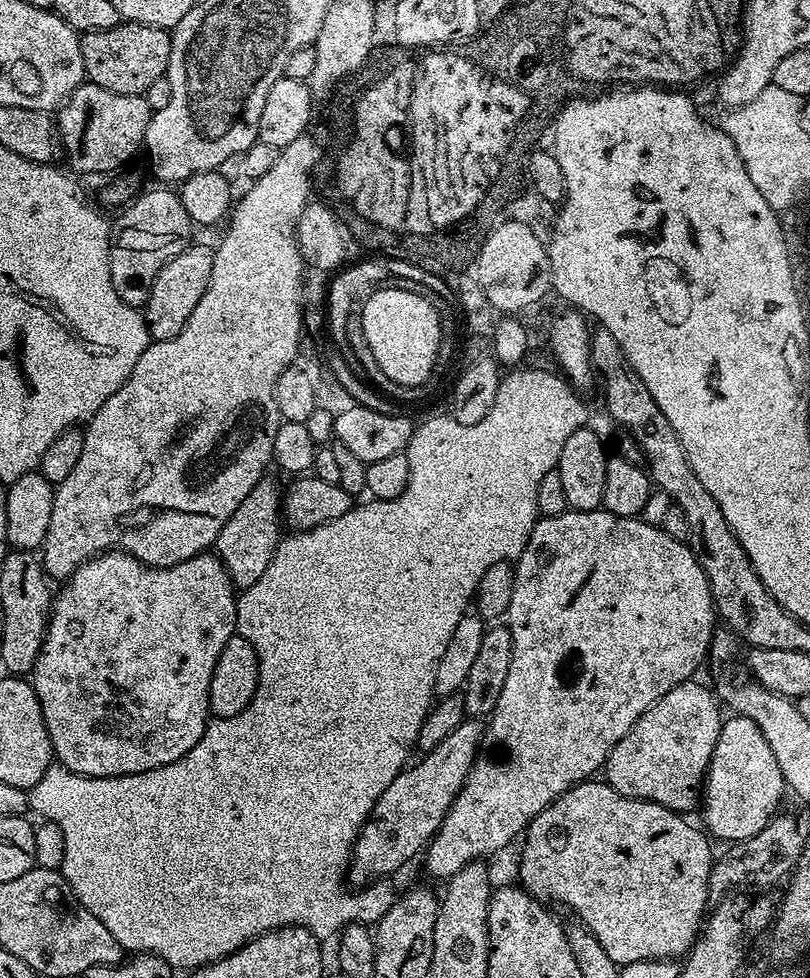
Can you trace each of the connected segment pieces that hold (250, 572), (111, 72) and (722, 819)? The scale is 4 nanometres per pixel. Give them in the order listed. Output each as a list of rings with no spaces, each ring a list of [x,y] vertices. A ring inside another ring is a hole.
[[[265,476],[250,490],[245,501],[234,510],[234,514],[219,532],[214,550],[237,589],[243,590],[258,582],[266,572],[266,567],[273,561],[282,539],[279,526],[282,524],[281,510],[282,488],[279,488],[271,476]]]
[[[121,22],[110,30],[86,32],[80,36],[84,75],[89,81],[114,94],[143,96],[151,84],[168,71],[172,34],[167,28]]]
[[[729,715],[720,725],[718,742],[710,758],[708,775],[702,789],[704,824],[709,837],[720,840],[749,840],[777,815],[780,799],[786,793],[782,770],[770,750],[769,743],[750,718]]]

